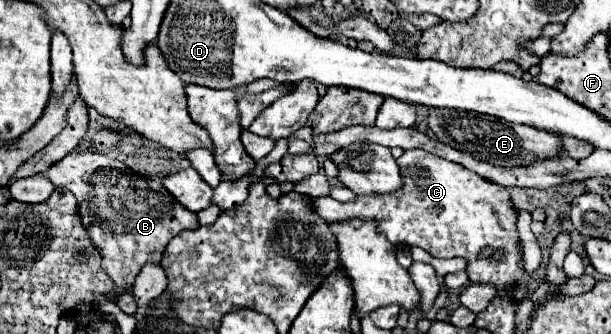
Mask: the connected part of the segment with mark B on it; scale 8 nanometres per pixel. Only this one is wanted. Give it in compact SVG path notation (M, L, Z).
M73 151L43 173L53 181L53 185L65 187L75 195L81 219L101 253L101 267L121 293L117 297L117 305L125 315L133 315L137 305L131 293L131 285L143 263L159 263L167 243L177 233L183 229L199 227L197 215L181 207L181 203L177 203L165 189L149 189L149 179L141 175L127 175L113 169L103 173L103 181L95 185L95 153Z

